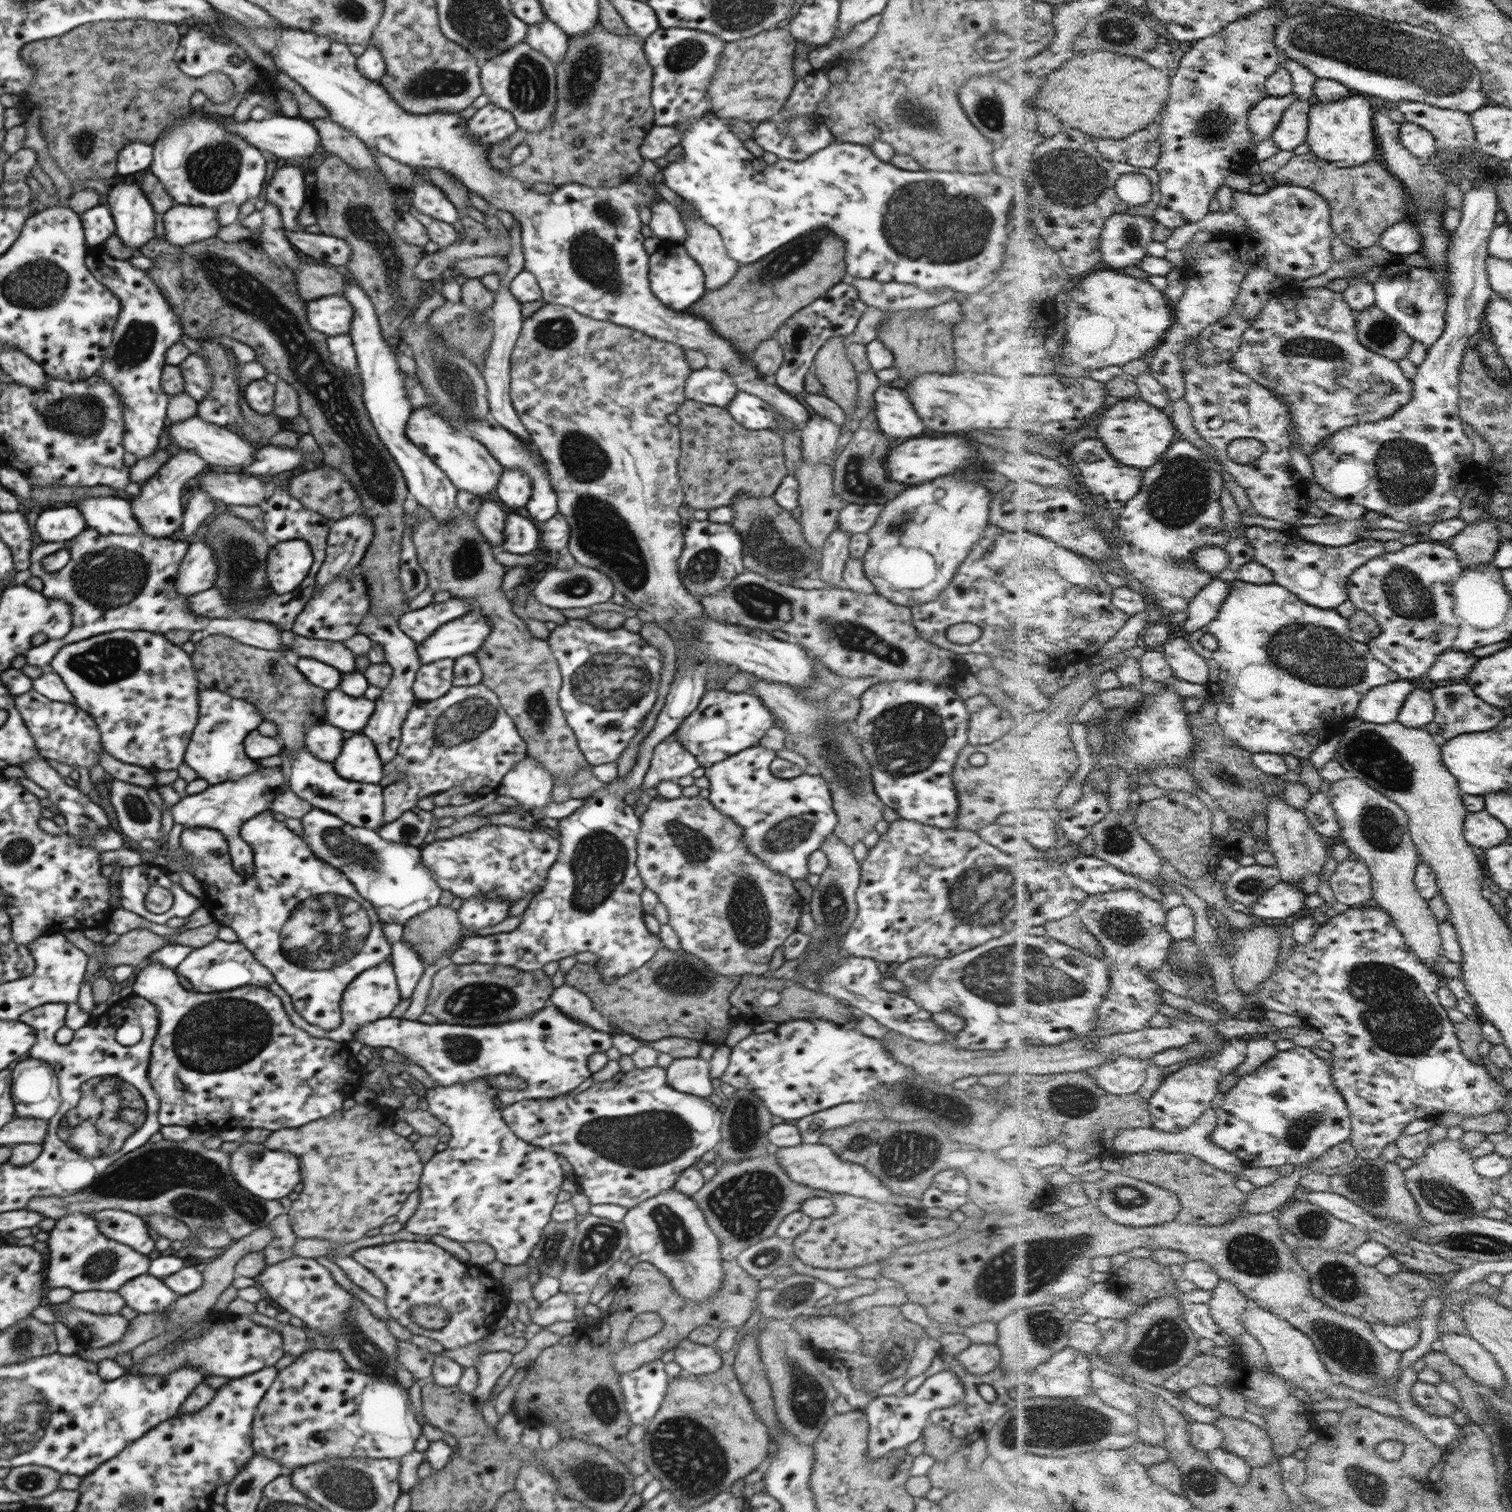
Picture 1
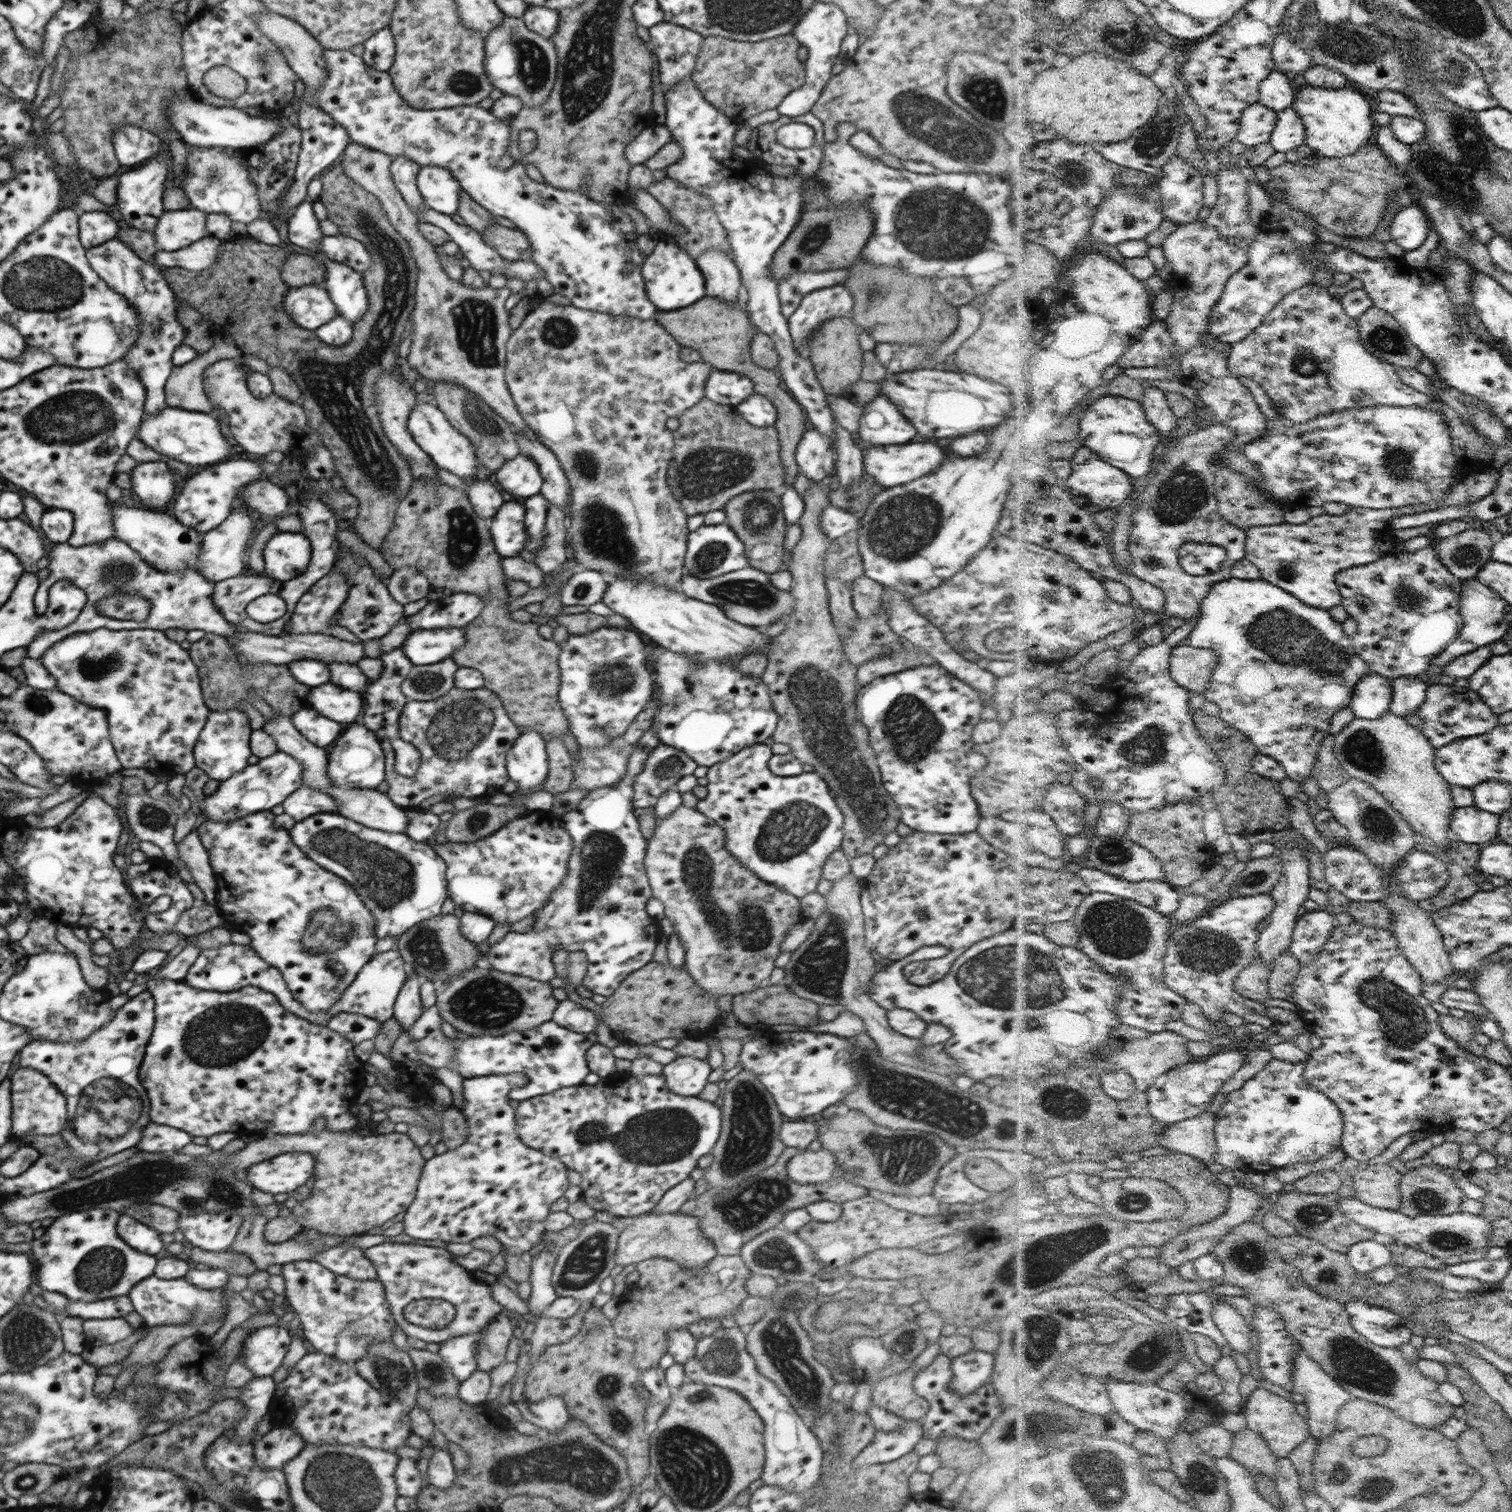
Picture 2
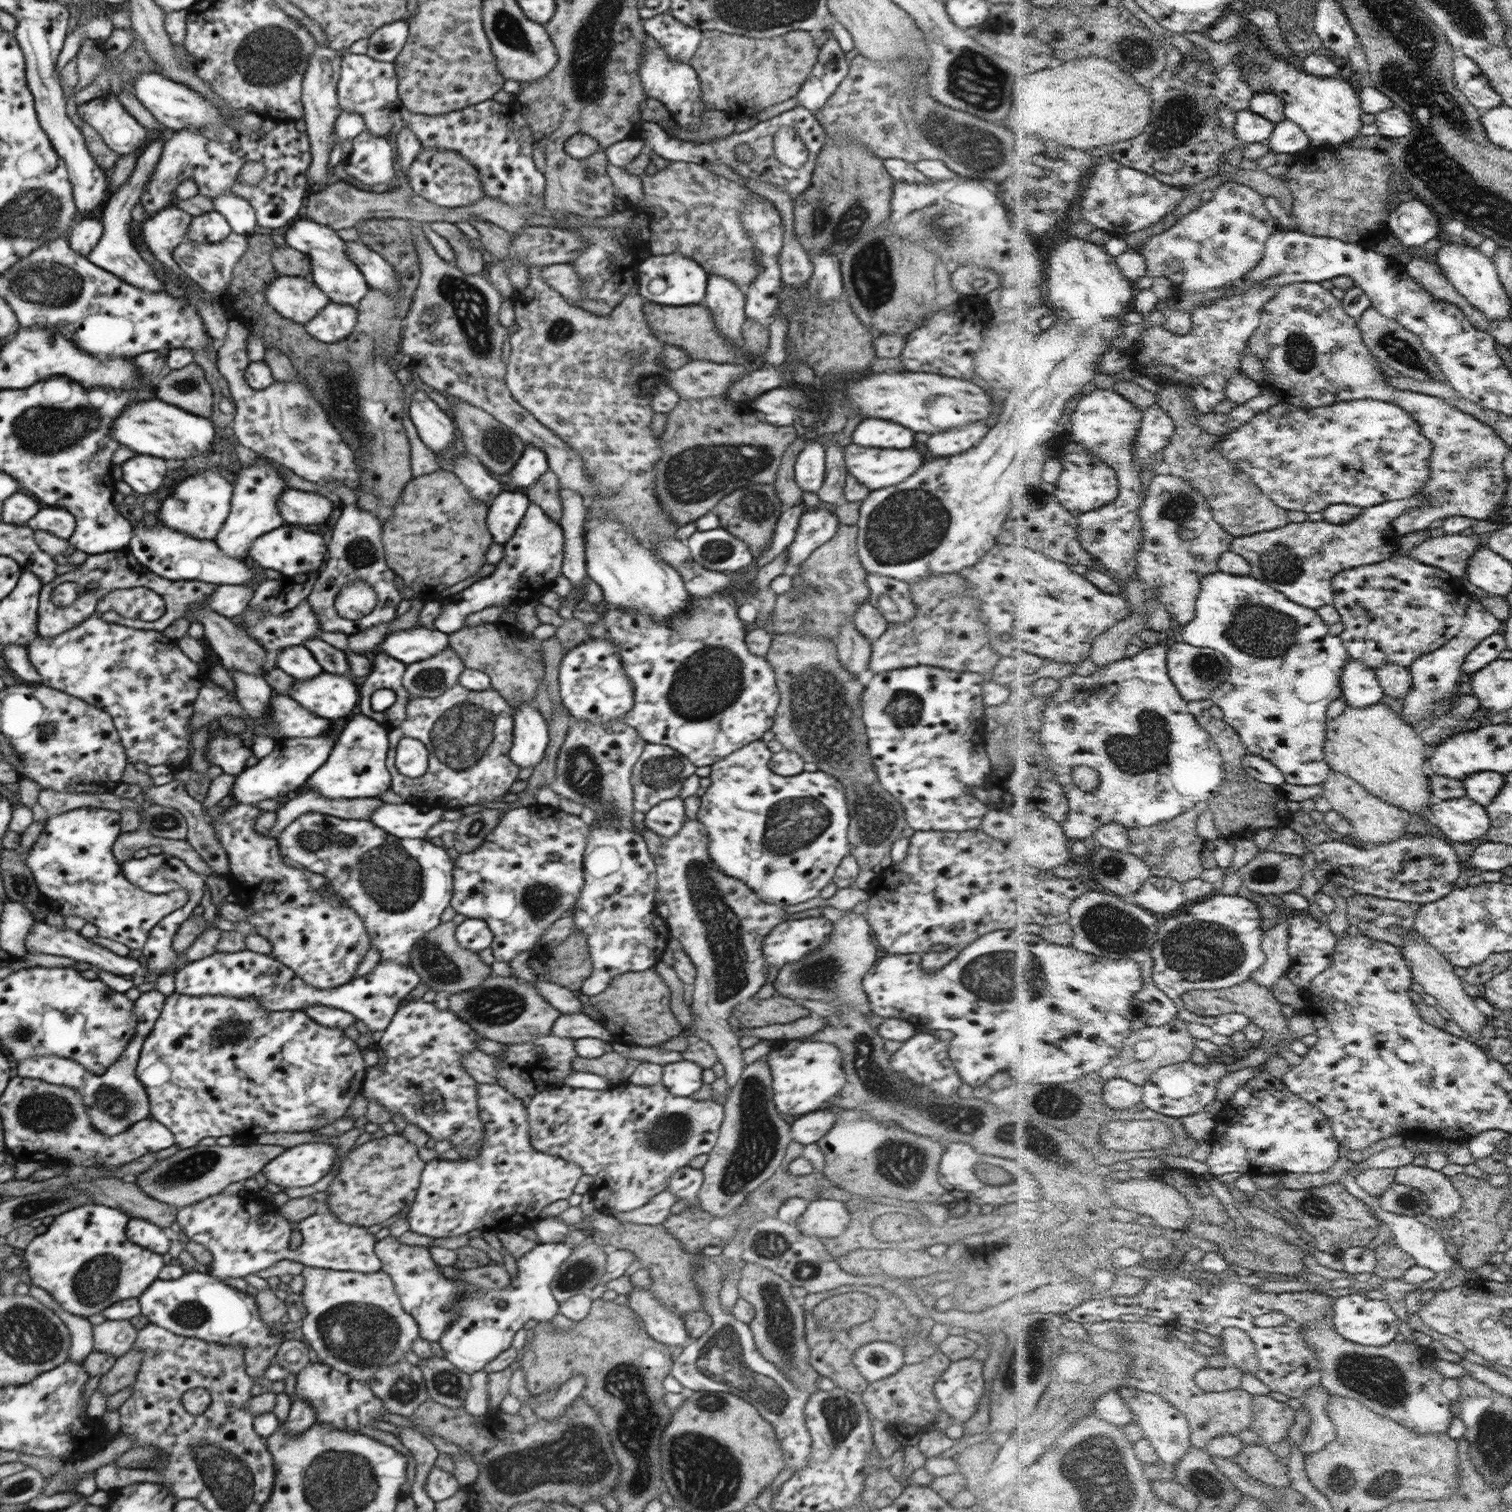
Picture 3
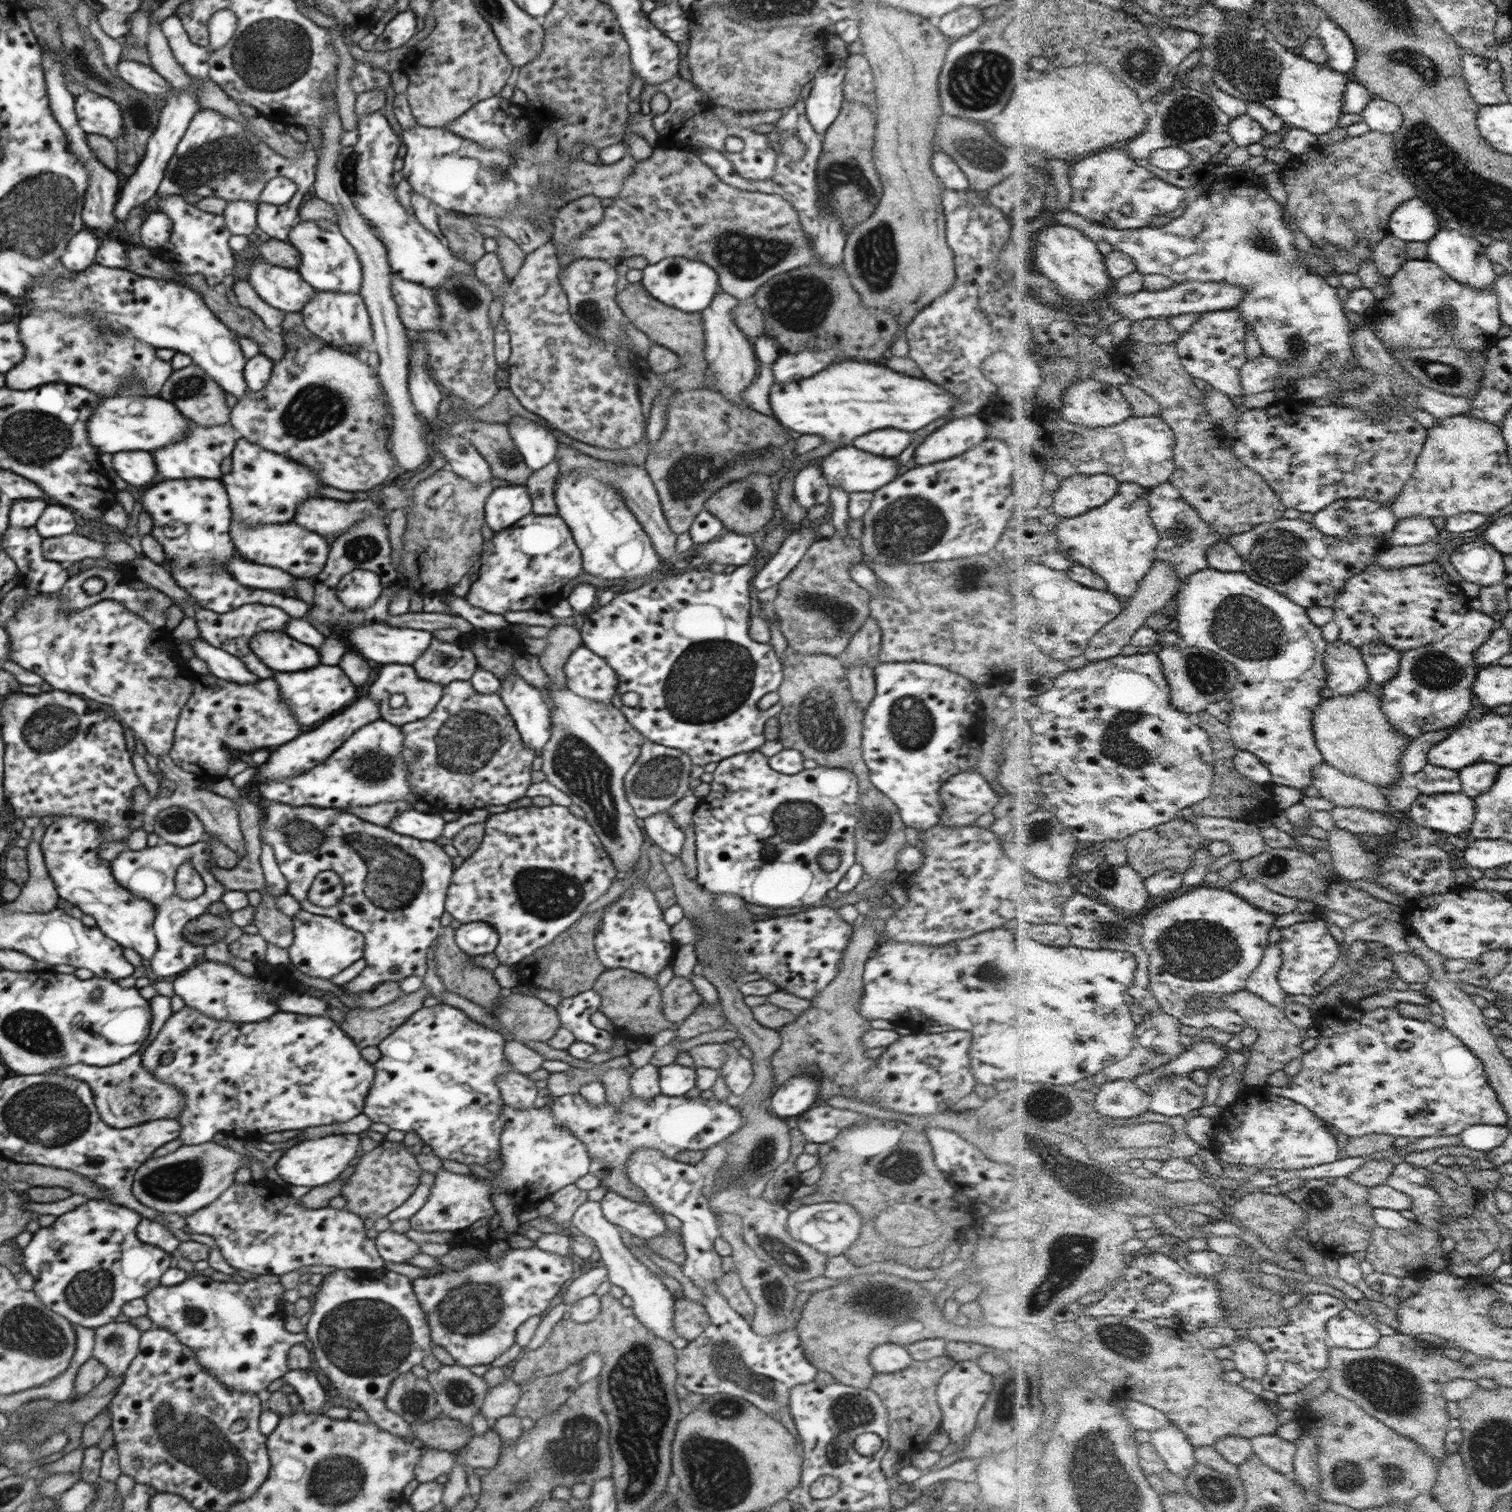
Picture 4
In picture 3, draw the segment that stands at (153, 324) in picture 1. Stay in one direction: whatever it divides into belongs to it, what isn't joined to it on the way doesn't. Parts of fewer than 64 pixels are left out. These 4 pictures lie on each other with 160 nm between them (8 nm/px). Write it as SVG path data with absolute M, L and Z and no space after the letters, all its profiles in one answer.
M160 133L152 135L147 146L142 149L136 162L136 169L132 172L126 184L115 190L109 197L103 208L103 234L98 244L90 251L87 258L92 264L99 266L102 270L110 272L121 278L124 282L144 288L144 291L160 293L164 288L164 283L158 278L156 271L140 255L137 247L136 237L131 231L130 222L133 220L130 211L140 204L140 196L146 188L146 182L154 174L154 168L158 164L160 154L162 154L163 143L172 136L172 133L166 133L164 137Z

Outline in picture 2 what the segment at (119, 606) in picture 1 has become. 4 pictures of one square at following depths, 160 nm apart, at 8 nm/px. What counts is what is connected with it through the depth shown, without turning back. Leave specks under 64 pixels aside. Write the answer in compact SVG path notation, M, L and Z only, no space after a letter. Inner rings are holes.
M116 538L106 539L101 543L87 544L84 546L70 546L66 543L57 543L47 557L49 576L42 580L35 594L35 609L43 613L47 609L49 589L60 580L70 581L72 585L82 589L87 594L87 601L77 619L60 630L46 630L38 635L34 642L27 647L28 658L39 659L62 639L75 633L90 633L100 628L110 630L152 629L164 631L168 628L183 628L184 630L204 630L216 636L228 637L237 632L242 625L228 622L223 614L216 608L212 600L212 593L216 582L206 580L200 573L186 569L183 571L156 570L150 563L130 548L125 542ZM111 594L137 594L150 601L150 612L146 620L118 620L103 615L97 609L97 602Z

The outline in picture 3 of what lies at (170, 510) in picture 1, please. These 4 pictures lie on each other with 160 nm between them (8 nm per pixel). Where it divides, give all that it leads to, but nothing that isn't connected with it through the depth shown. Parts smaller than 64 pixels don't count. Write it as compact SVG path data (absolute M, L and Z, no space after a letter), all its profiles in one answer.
M136 454L121 466L122 480L138 494L145 495L155 492L163 485L167 476L166 461L148 454Z

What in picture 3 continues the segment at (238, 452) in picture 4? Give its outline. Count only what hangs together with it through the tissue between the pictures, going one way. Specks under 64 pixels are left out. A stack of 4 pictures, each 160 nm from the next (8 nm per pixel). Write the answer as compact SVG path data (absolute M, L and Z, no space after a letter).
M259 457L255 464L244 464L233 480L233 497L227 519L218 531L215 543L226 554L244 560L247 550L262 534L282 527L285 521L278 512L277 498L286 489L290 489L286 481L279 475L275 463L268 458Z

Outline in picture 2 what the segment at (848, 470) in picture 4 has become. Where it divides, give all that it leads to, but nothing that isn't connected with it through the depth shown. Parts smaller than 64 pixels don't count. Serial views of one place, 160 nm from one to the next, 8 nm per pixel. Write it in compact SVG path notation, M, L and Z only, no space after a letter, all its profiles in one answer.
M932 442L916 444L894 444L888 446L867 446L863 455L863 470L883 487L893 487L912 482L936 470L944 462L942 448Z

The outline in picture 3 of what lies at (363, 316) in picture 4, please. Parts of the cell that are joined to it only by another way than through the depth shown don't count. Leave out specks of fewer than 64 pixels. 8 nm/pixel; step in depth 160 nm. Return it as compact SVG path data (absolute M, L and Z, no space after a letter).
M330 302L317 316L305 324L305 329L320 342L337 343L354 330L357 318L356 306Z

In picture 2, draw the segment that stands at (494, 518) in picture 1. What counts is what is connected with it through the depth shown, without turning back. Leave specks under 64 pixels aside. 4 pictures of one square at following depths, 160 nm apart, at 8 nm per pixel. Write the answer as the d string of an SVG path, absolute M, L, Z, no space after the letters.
M473 479L468 486L466 493L474 512L477 512L480 518L491 520L505 503L500 488L494 483L493 479Z

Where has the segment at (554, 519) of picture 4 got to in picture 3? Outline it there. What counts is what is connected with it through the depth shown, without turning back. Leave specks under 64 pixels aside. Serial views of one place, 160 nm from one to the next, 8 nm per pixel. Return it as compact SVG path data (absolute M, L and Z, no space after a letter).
M530 501L513 537L503 545L503 557L496 564L496 569L460 593L451 595L450 602L433 620L435 629L449 636L462 629L466 616L472 613L493 606L520 606L530 600L539 600L554 586L556 578L562 575L563 544L564 535L559 523L548 518L540 505Z

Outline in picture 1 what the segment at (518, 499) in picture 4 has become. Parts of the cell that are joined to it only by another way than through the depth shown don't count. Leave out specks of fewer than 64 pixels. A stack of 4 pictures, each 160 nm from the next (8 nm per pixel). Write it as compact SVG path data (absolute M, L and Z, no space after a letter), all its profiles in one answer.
M507 513L504 542L499 554L528 555L537 550L540 531L528 517Z

